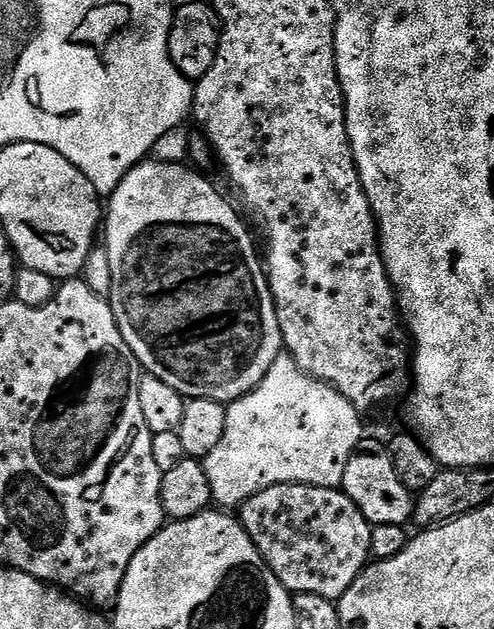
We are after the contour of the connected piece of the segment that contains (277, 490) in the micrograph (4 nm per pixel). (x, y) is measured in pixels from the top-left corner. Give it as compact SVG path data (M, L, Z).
M275 485L253 493L250 499L239 506L238 520L250 535L254 547L262 559L274 571L274 575L289 593L322 595L322 599L336 603L358 579L358 575L369 564L372 548L370 535L372 526L358 511L358 507L339 488L327 489L310 485Z

